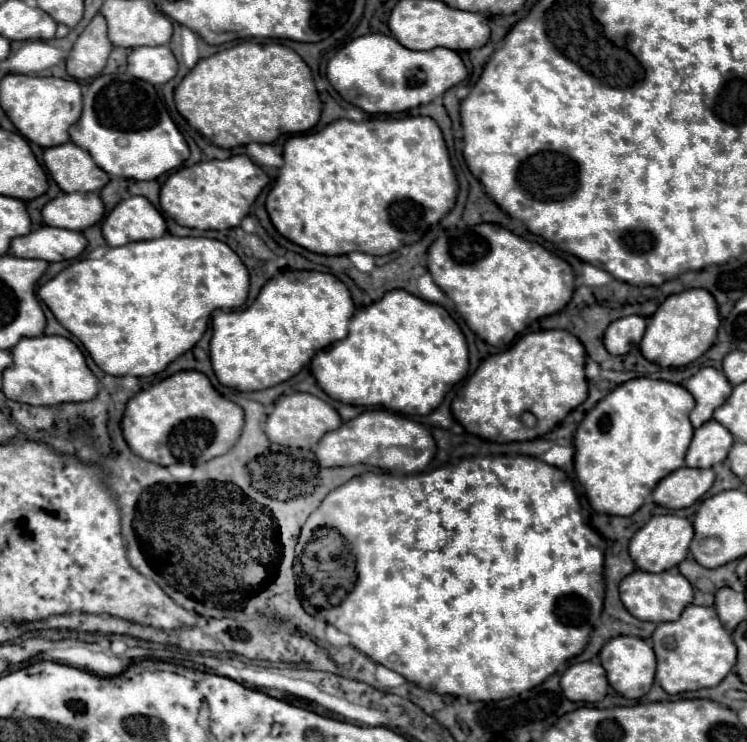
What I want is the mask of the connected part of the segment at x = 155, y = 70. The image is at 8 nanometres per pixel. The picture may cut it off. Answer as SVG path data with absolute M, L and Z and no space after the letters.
M167 45L139 47L127 57L127 73L151 85L163 85L177 73L177 61Z

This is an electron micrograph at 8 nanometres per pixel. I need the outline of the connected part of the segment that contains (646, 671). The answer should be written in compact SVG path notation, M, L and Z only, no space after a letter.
M619 635L619 637L609 639L599 651L599 659L601 659L603 669L607 671L609 685L615 691L619 691L623 697L637 699L637 697L643 697L651 689L653 677L655 677L655 653L641 637Z

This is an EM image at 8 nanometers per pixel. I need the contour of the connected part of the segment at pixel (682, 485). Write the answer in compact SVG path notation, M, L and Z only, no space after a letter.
M681 467L675 473L669 473L653 489L653 501L667 509L691 507L701 499L715 481L713 469L691 469Z

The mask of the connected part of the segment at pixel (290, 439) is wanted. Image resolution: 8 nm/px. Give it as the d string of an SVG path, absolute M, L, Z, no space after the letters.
M291 393L291 395L281 395L275 401L273 411L265 421L265 433L269 441L293 447L293 443L297 445L301 441L319 441L319 437L323 437L331 429L337 429L339 425L341 425L341 417L329 403L321 401L311 393Z

